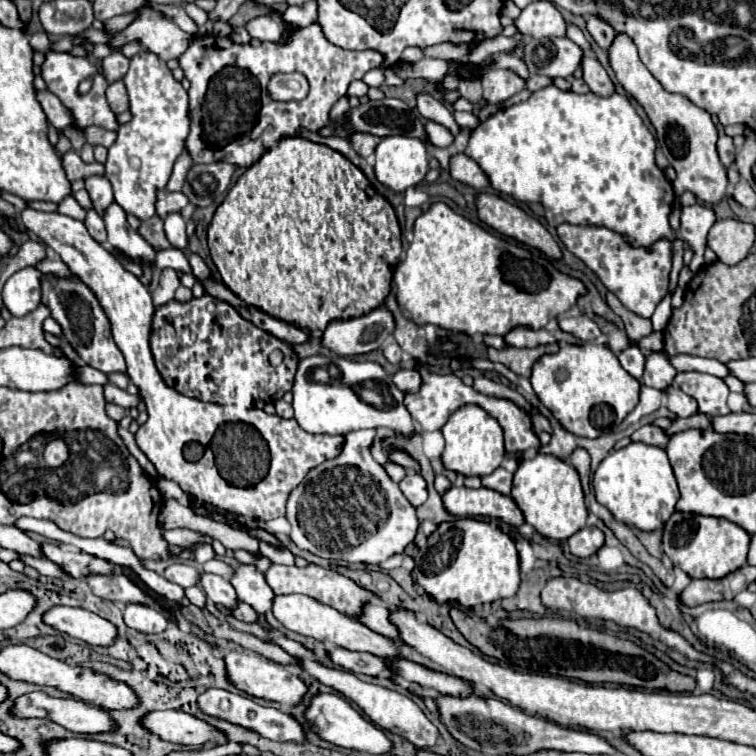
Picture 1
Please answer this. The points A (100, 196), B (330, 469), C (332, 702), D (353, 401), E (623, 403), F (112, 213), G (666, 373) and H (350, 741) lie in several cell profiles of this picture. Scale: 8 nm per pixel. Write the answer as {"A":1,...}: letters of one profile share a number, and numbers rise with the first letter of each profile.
{"A":1,"B":2,"C":3,"D":4,"E":5,"F":6,"G":7,"H":3}

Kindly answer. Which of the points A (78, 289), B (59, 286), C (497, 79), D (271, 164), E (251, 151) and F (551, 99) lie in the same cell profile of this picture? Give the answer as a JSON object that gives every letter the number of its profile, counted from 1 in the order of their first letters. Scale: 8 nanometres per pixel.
{"A":1,"B":1,"C":2,"D":3,"E":4,"F":5}

